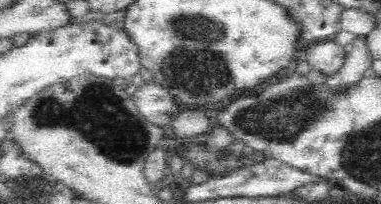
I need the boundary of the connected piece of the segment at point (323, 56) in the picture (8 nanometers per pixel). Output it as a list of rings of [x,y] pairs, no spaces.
[[[323,40],[307,48],[303,56],[310,70],[321,72],[323,76],[329,77],[343,68],[347,51],[348,49],[341,47],[335,41]]]

